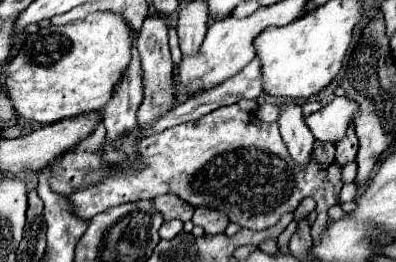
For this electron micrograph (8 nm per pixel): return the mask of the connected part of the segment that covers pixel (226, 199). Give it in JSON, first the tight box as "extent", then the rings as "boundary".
{"extent":[68,105,340,245],"boundary":[[[238,105],[214,109],[198,121],[180,123],[144,137],[136,149],[140,167],[136,173],[126,173],[116,165],[118,173],[114,177],[68,197],[78,217],[92,219],[108,207],[126,201],[174,193],[194,207],[204,205],[224,211],[240,227],[266,229],[276,225],[284,213],[292,213],[304,197],[314,197],[318,219],[312,225],[312,239],[318,245],[326,233],[328,209],[340,205],[334,185],[326,177],[326,169],[314,157],[306,167],[298,167],[278,133],[278,123],[260,123],[256,115],[244,113]]]}

